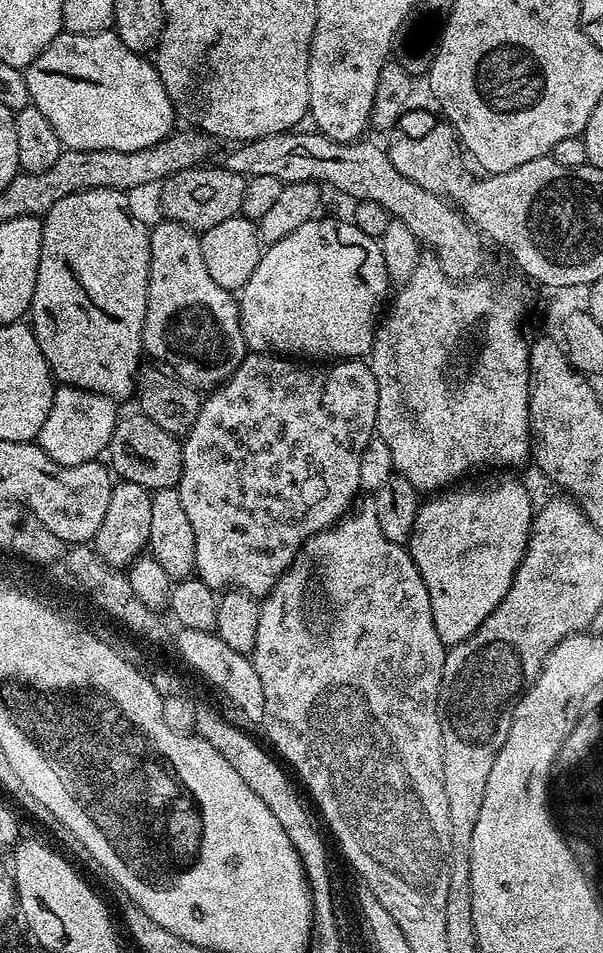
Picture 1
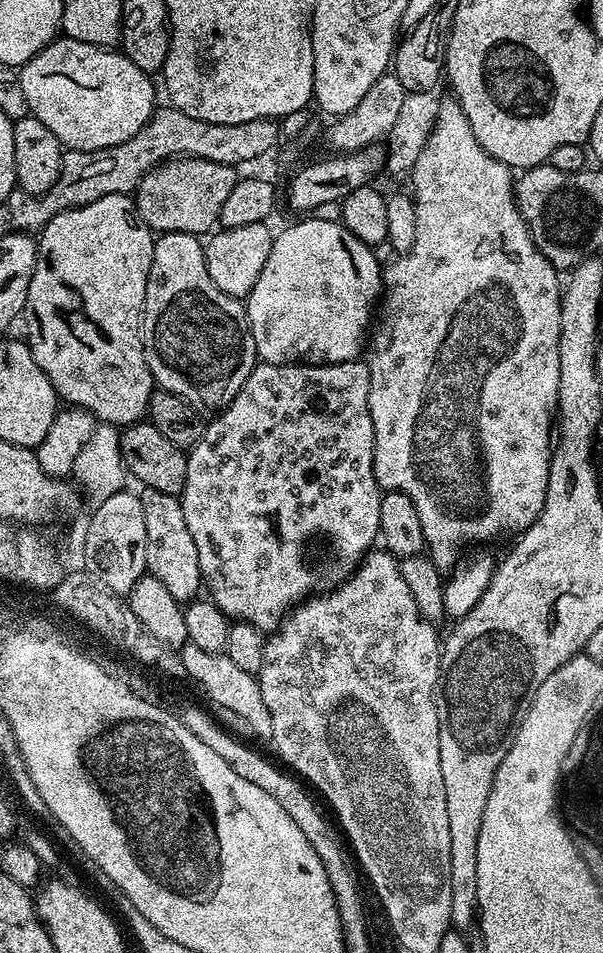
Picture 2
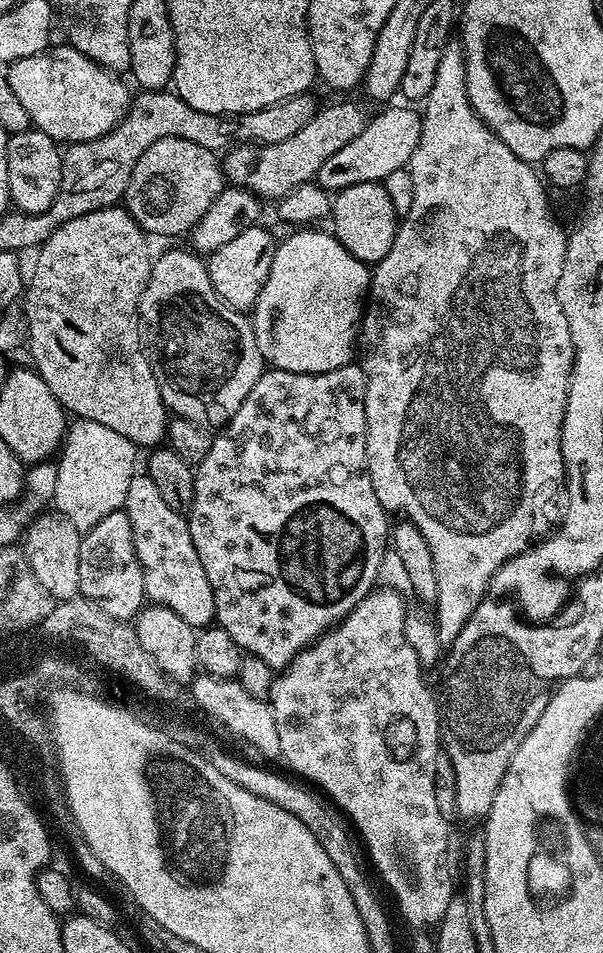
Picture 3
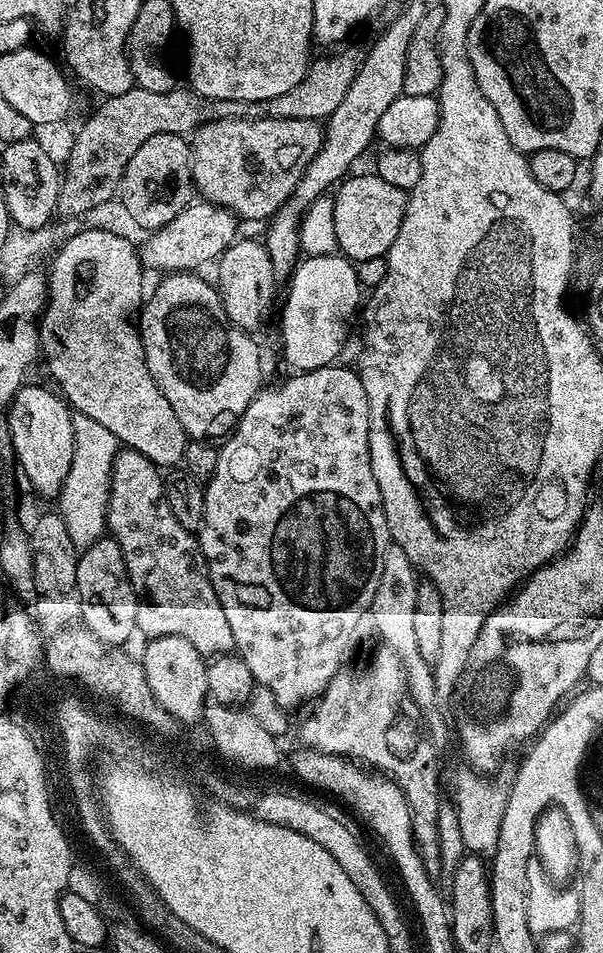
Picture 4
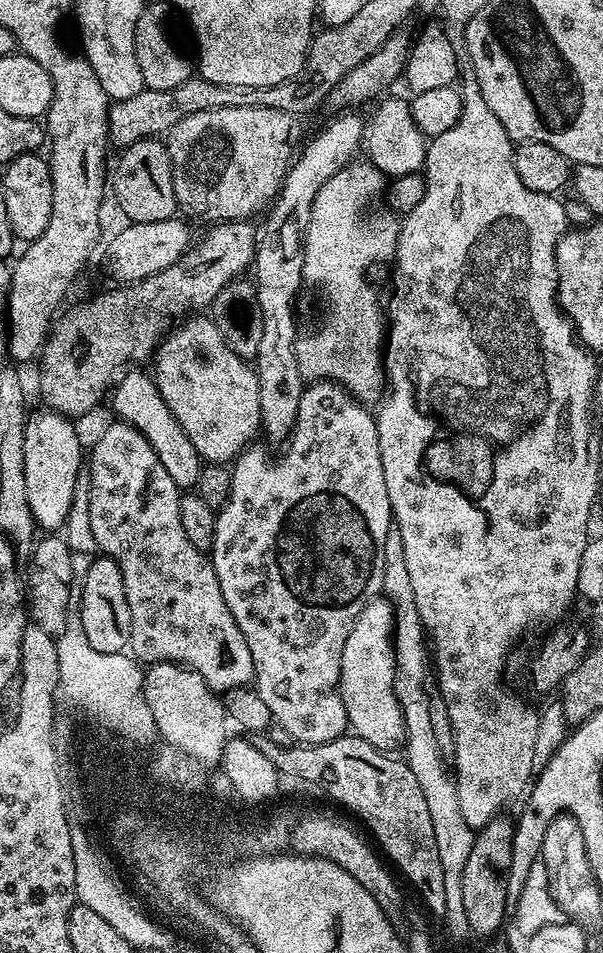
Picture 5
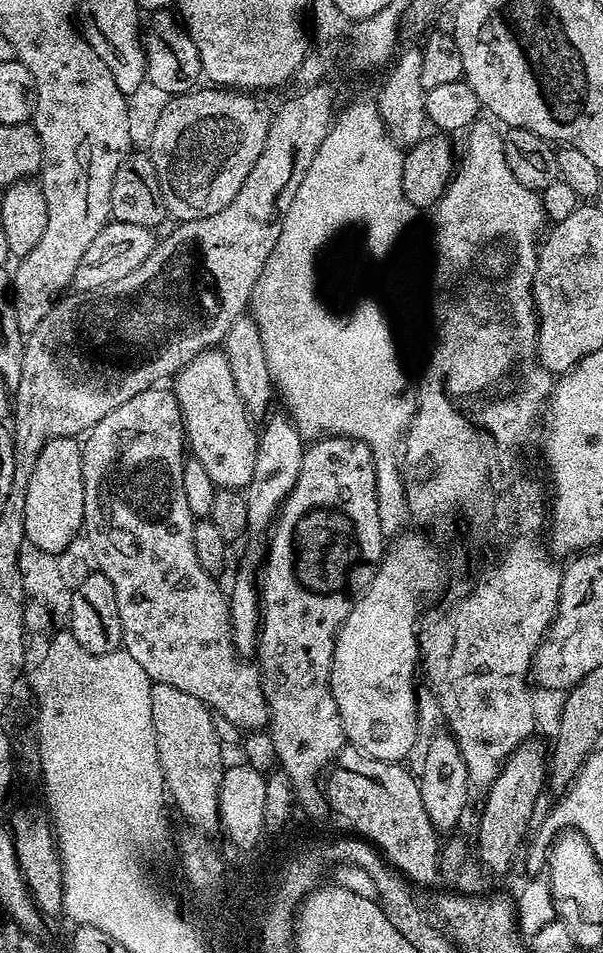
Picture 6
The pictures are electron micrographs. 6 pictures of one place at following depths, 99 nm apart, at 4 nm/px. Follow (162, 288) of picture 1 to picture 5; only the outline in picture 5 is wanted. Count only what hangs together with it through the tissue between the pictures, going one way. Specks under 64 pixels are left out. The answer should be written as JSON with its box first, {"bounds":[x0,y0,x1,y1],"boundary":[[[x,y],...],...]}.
{"bounds":[154,314,261,465],"boundary":[[[192,314],[177,323],[160,341],[154,353],[155,364],[156,388],[186,430],[186,438],[194,442],[201,461],[231,465],[257,439],[261,426],[255,367],[230,350],[215,320]]]}

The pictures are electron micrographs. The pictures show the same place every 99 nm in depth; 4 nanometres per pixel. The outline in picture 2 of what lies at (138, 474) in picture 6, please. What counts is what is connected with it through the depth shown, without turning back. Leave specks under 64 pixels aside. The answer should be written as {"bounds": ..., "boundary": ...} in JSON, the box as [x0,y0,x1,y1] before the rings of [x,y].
{"bounds":[140,490,202,602],"boundary":[[[151,490],[140,496],[142,515],[146,518],[146,562],[147,575],[158,578],[181,602],[191,602],[201,595],[202,581],[198,566],[198,550],[194,547],[194,537],[186,527],[186,514],[182,514],[179,499],[170,494]]]}

